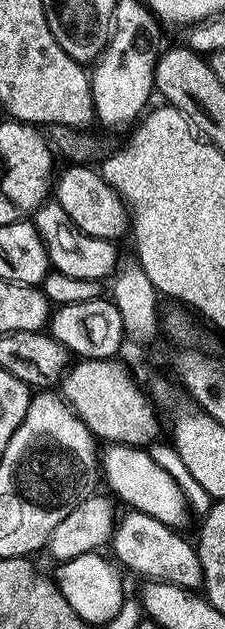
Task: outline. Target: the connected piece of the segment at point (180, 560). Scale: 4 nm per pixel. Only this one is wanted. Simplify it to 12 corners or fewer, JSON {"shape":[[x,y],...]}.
{"shape":[[151,515],[119,517],[113,557],[143,579],[202,584],[195,545]]}

